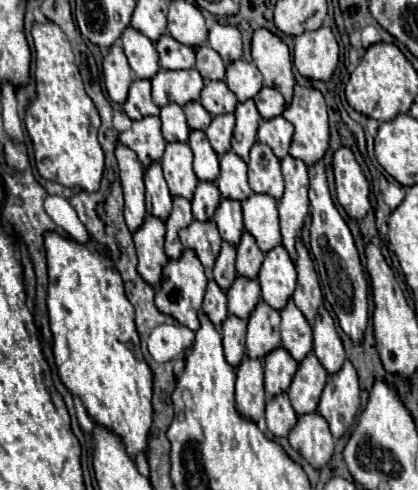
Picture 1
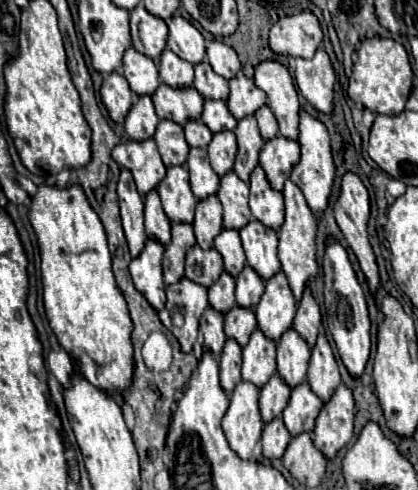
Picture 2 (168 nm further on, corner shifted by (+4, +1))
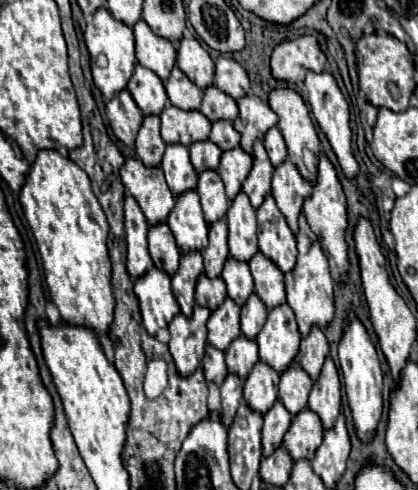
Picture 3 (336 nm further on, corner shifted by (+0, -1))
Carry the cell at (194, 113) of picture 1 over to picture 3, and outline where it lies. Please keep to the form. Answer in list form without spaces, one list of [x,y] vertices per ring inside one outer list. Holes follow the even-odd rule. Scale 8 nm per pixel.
[[[210,140],[196,142],[190,146],[190,160],[198,174],[204,172],[204,168],[216,170],[220,164],[220,156],[222,156],[222,150],[216,144],[212,144]]]

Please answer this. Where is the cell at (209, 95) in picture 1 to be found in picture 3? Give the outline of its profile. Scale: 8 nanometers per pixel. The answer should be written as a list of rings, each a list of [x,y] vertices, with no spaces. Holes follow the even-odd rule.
[[[226,120],[214,122],[212,124],[212,132],[210,132],[210,140],[220,148],[220,150],[232,150],[240,146],[240,134],[234,130],[234,126]]]

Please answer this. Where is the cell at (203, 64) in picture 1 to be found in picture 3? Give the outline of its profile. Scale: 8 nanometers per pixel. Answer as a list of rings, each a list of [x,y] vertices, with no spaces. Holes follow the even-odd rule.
[[[212,86],[212,88],[204,90],[200,112],[204,112],[204,116],[208,116],[210,122],[216,122],[216,120],[234,122],[238,116],[238,106],[236,106],[234,98],[230,98],[228,94],[224,94],[216,86]]]

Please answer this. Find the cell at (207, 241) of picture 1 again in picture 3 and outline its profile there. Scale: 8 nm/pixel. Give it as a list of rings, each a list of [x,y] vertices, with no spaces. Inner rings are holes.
[[[204,274],[200,276],[196,284],[196,304],[206,306],[208,310],[216,310],[226,298],[226,284],[222,278],[206,278]]]

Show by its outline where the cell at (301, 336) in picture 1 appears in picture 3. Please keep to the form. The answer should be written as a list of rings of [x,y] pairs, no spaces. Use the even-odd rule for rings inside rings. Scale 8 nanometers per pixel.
[[[292,364],[288,370],[280,374],[280,392],[278,400],[284,404],[284,408],[296,416],[302,412],[308,404],[308,394],[312,390],[312,380],[310,376],[296,364]]]

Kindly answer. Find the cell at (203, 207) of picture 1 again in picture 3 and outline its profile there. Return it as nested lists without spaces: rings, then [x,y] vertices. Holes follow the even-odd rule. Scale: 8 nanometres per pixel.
[[[224,220],[210,224],[208,238],[210,238],[210,242],[208,242],[208,248],[202,252],[202,256],[204,256],[206,276],[216,278],[216,276],[220,276],[224,262],[228,260],[228,228],[226,228]]]

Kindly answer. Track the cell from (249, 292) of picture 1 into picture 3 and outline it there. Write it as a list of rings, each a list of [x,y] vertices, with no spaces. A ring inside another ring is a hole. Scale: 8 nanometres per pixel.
[[[240,336],[228,346],[224,356],[226,356],[228,372],[236,372],[236,376],[246,380],[248,372],[258,362],[258,346],[256,346],[256,342]]]

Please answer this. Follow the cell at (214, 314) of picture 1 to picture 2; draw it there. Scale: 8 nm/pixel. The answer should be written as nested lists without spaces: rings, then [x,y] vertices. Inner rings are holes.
[[[208,306],[204,316],[202,316],[202,320],[200,320],[200,330],[202,330],[204,348],[210,350],[216,358],[220,358],[222,346],[226,342],[222,314],[216,314],[216,310],[212,310],[212,306]]]

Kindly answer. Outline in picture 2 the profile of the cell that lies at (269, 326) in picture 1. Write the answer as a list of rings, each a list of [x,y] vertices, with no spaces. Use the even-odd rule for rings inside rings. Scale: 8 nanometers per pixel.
[[[256,328],[242,350],[242,380],[262,388],[276,372],[276,344]]]

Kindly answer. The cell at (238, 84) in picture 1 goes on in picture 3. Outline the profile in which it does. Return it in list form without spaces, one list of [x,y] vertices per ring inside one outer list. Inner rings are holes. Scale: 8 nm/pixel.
[[[244,96],[238,100],[240,116],[234,120],[234,128],[240,132],[240,148],[252,156],[252,144],[264,140],[266,132],[278,124],[276,112],[256,96]]]

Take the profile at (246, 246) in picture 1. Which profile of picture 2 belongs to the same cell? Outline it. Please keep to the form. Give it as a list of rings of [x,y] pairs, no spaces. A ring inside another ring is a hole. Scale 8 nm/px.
[[[246,264],[244,270],[236,278],[236,302],[238,302],[238,306],[254,308],[262,296],[262,290],[264,290],[264,280],[260,278],[260,274],[256,274],[256,270],[252,270],[252,266]]]

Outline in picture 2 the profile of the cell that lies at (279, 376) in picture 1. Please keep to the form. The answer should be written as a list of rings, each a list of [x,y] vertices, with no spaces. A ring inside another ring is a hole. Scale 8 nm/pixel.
[[[274,372],[272,378],[268,380],[268,384],[264,384],[260,388],[260,412],[262,412],[262,420],[270,422],[276,416],[280,416],[284,406],[288,404],[288,396],[290,396],[288,382],[284,382],[284,378],[280,378],[280,372]]]

